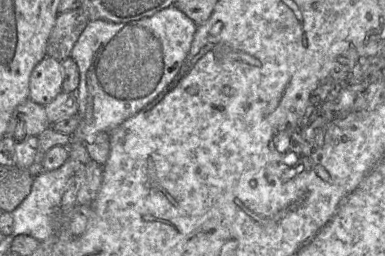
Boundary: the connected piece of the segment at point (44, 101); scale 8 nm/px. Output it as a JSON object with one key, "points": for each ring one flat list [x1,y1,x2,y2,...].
{"points":[[45,56,30,75,29,99,43,106,49,104,62,92,62,82,61,62]]}

